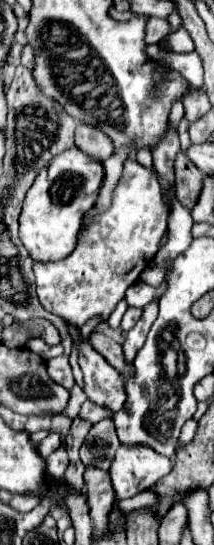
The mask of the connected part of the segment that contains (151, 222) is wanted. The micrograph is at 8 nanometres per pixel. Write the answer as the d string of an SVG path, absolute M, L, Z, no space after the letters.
M127 160L123 178L113 192L111 208L91 220L71 256L51 264L33 264L43 308L75 326L83 326L97 314L109 318L117 302L125 296L125 290L139 280L157 254L159 242L167 232L167 218L169 208L165 206L155 172L135 160Z

